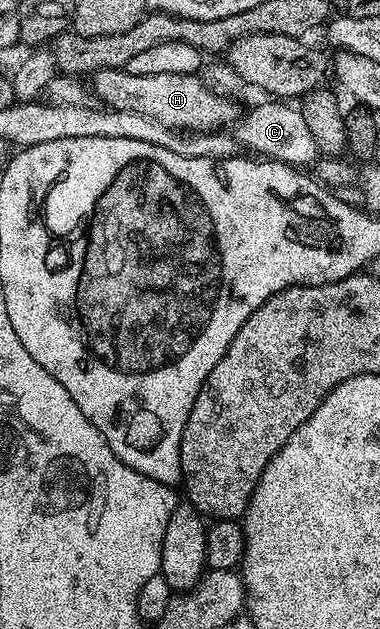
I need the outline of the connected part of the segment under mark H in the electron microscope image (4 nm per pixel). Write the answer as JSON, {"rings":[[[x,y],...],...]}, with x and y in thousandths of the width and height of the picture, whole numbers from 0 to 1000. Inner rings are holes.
{"rings":[[[266,110],[242,118],[242,153],[255,153],[268,169],[313,176],[387,183],[442,205],[468,208],[582,208],[611,200],[629,184],[616,162],[579,153],[505,116],[442,116],[439,119],[345,119],[332,110]]]}

